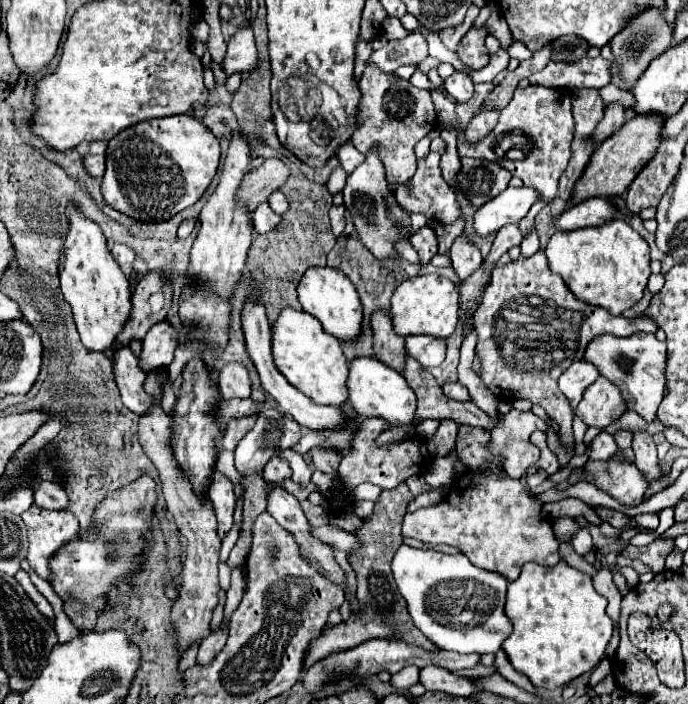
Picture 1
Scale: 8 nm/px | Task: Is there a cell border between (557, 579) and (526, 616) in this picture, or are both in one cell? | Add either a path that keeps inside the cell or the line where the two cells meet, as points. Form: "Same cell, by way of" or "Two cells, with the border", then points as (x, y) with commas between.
Same cell, by way of (555, 591), (539, 597), (531, 613)

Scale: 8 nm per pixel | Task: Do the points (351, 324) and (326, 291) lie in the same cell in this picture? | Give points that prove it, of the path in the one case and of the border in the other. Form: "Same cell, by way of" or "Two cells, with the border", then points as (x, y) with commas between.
Same cell, by way of (346, 316)

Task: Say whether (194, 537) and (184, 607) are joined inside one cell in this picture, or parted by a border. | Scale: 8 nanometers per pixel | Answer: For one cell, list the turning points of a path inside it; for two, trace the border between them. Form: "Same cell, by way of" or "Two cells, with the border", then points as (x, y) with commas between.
Same cell, by way of (189, 572)

